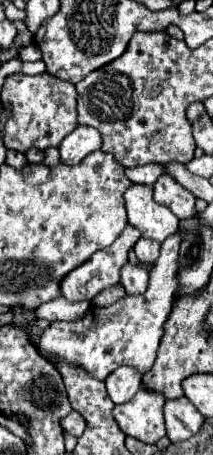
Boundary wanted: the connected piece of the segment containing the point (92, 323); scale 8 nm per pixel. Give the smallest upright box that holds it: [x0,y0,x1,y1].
[37,233,181,381]

